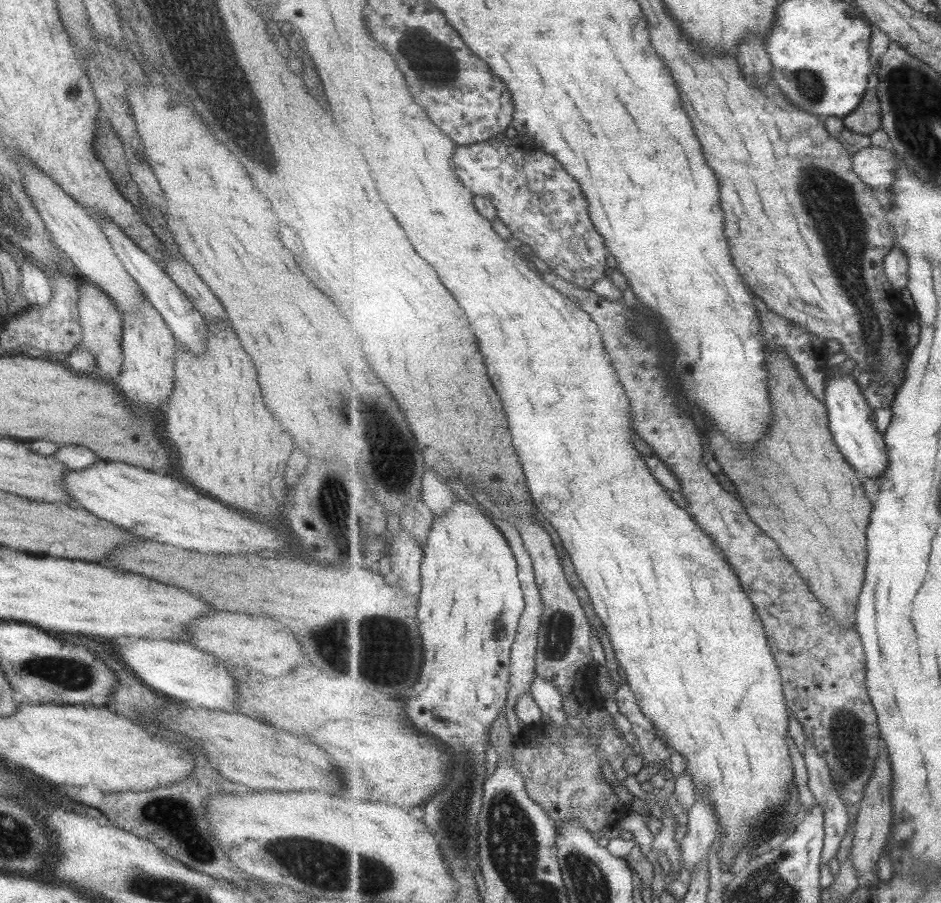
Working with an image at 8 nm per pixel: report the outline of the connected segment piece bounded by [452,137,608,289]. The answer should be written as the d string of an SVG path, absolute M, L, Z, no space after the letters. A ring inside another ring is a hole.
M498 137L480 143L459 145L453 155L452 165L461 178L461 183L473 194L486 196L494 202L499 218L512 230L513 237L530 246L534 254L557 276L587 289L591 289L598 280L605 277L608 247L604 236L597 232L596 225L593 224L591 208L583 188L555 156L534 144L527 146L527 142L523 140L517 144L515 140Z

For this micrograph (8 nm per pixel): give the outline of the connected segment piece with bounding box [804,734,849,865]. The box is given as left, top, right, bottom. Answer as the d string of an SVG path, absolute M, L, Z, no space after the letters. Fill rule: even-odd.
M806 736L805 766L809 774L809 789L815 797L815 803L823 809L825 815L825 838L822 862L828 865L839 852L841 842L847 834L849 816L848 805L836 793L830 770L824 756L817 752L812 738Z

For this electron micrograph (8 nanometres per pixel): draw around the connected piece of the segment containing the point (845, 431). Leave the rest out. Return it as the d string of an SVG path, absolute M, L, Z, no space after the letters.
M835 375L833 378L826 379L829 381L825 382L825 404L836 444L864 479L871 478L879 484L889 470L890 454L884 433L877 430L875 410L865 399L855 376Z

